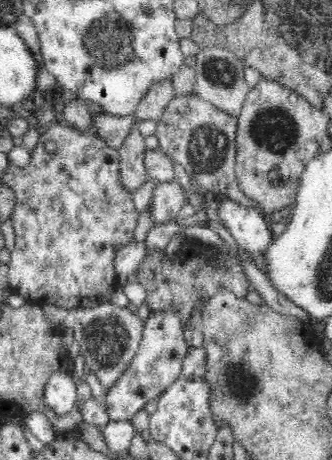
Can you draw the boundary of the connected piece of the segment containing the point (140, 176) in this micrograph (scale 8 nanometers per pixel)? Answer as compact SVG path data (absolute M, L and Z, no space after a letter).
M133 126L118 150L122 183L131 191L139 189L147 181L144 163L147 151L144 140L145 137L141 135L139 129Z

